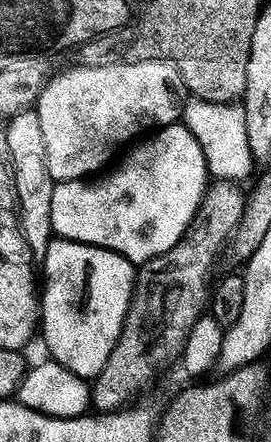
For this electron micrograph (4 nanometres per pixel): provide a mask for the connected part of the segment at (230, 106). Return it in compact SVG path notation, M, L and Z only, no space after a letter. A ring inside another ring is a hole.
M196 97L186 102L183 112L185 128L199 141L205 166L214 180L242 181L254 174L255 160L247 141L247 121L244 106L232 103L212 103Z

